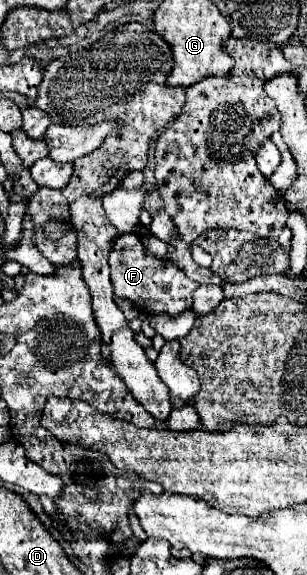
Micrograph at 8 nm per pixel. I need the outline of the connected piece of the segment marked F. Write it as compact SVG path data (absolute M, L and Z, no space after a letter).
M123 234L113 244L113 250L109 254L109 266L111 266L111 282L113 282L113 294L117 298L127 298L135 306L139 306L145 314L169 314L177 316L191 308L193 304L193 292L199 286L197 282L189 280L181 270L177 270L169 260L159 260L153 256L147 256L141 244L141 238L137 234Z

